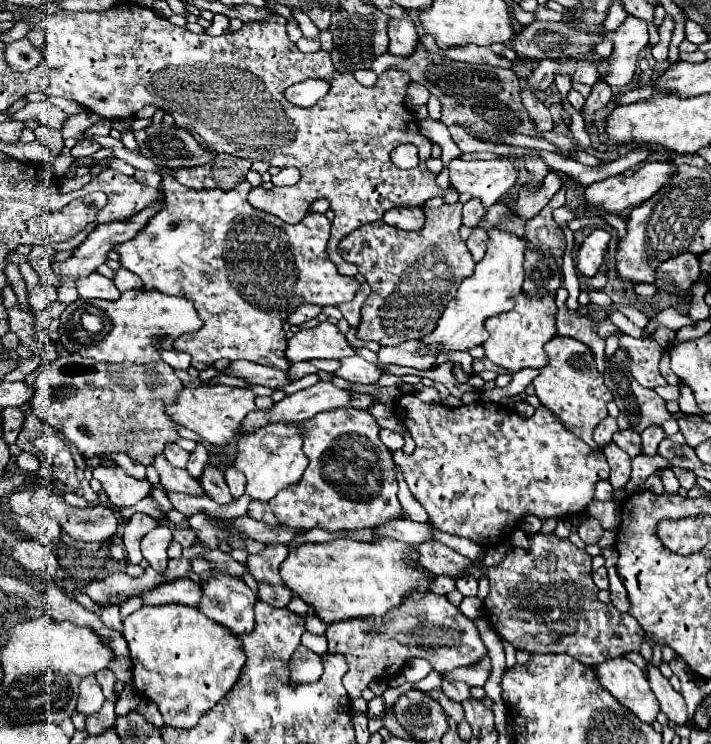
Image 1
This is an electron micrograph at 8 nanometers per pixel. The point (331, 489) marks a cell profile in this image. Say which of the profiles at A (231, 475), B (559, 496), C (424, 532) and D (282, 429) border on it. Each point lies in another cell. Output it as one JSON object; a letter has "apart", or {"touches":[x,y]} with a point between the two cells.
{"A":"apart","B":{"touches":[394,460]},"C":{"touches":[388,522]},"D":{"touches":[307,465]}}

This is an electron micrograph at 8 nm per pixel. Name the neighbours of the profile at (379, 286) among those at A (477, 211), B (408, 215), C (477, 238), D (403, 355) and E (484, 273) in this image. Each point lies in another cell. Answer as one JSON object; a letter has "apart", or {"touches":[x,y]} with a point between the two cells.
{"A":{"touches":[462,214]},"B":{"touches":[402,228]},"C":{"touches":[470,252]},"D":{"touches":[401,342]},"E":{"touches":[449,301]}}

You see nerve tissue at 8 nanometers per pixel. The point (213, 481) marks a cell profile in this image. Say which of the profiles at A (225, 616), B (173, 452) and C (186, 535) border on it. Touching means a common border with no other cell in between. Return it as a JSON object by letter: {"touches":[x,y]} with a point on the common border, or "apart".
{"A":"apart","B":"apart","C":"apart"}

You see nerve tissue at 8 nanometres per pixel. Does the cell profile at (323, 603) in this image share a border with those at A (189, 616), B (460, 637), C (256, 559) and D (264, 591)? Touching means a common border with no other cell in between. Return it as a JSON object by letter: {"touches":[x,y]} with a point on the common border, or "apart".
{"A":"apart","B":{"touches":[384,614]},"C":{"touches":[279,567]},"D":{"touches":[288,589]}}

